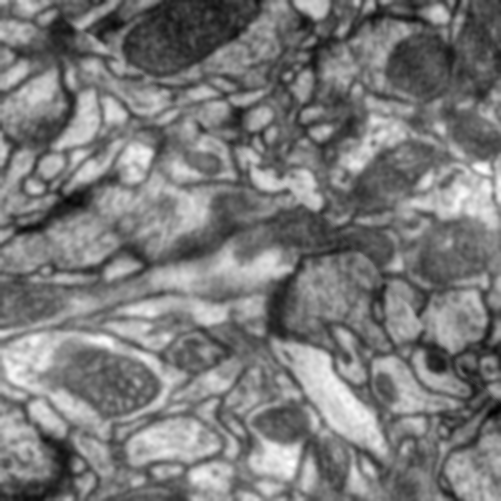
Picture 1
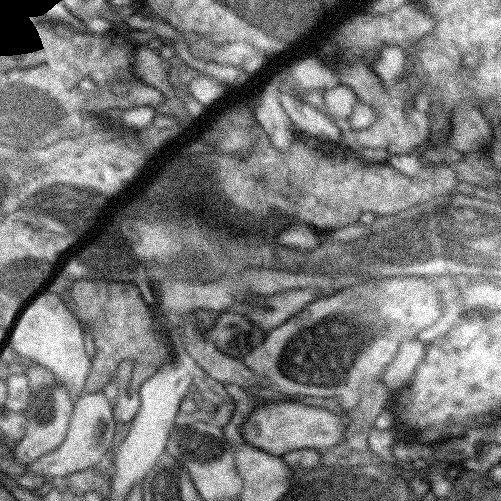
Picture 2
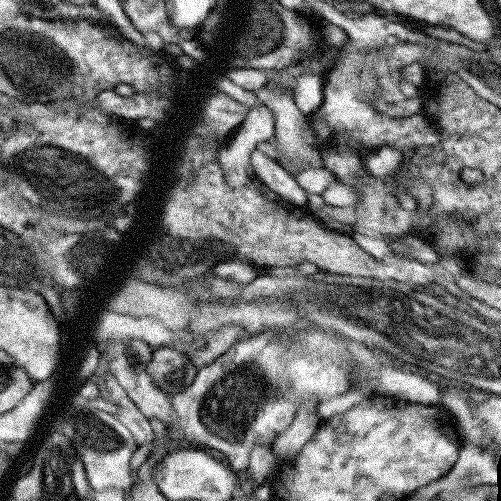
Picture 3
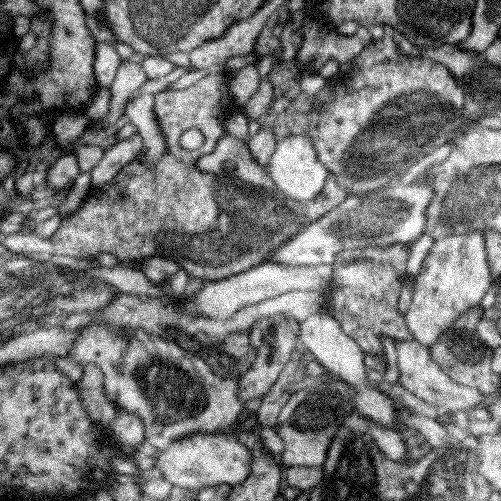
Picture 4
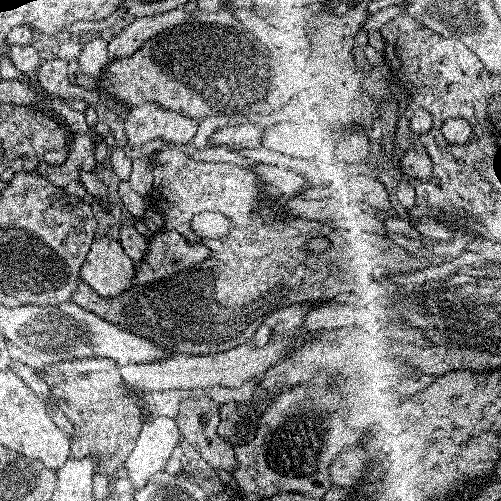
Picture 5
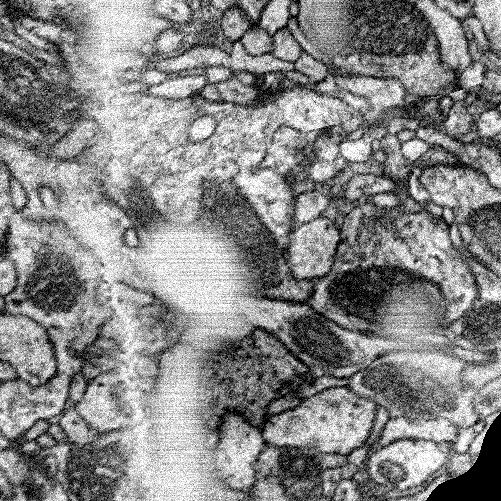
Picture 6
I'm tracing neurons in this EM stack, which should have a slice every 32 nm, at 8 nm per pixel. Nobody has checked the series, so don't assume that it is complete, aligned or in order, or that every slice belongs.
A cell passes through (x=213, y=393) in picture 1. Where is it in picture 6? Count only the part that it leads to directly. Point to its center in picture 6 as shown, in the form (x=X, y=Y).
(x=155, y=328)

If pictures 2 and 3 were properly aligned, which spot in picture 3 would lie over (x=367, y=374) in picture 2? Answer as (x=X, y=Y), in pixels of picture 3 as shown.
(x=262, y=440)

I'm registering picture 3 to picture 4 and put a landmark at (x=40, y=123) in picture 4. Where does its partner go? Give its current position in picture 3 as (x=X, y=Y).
(x=377, y=155)

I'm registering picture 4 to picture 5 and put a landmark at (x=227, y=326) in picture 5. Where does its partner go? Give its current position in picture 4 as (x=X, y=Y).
(x=216, y=250)

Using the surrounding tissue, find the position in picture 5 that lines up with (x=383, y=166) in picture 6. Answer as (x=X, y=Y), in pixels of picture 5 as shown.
(x=94, y=159)

